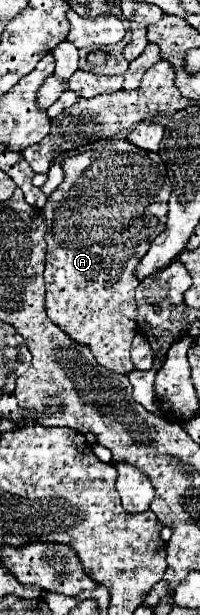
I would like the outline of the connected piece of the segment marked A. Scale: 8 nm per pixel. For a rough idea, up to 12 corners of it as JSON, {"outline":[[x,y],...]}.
{"outline":[[158,152],[68,154],[48,196],[46,312],[134,368],[134,268],[166,224]]}

